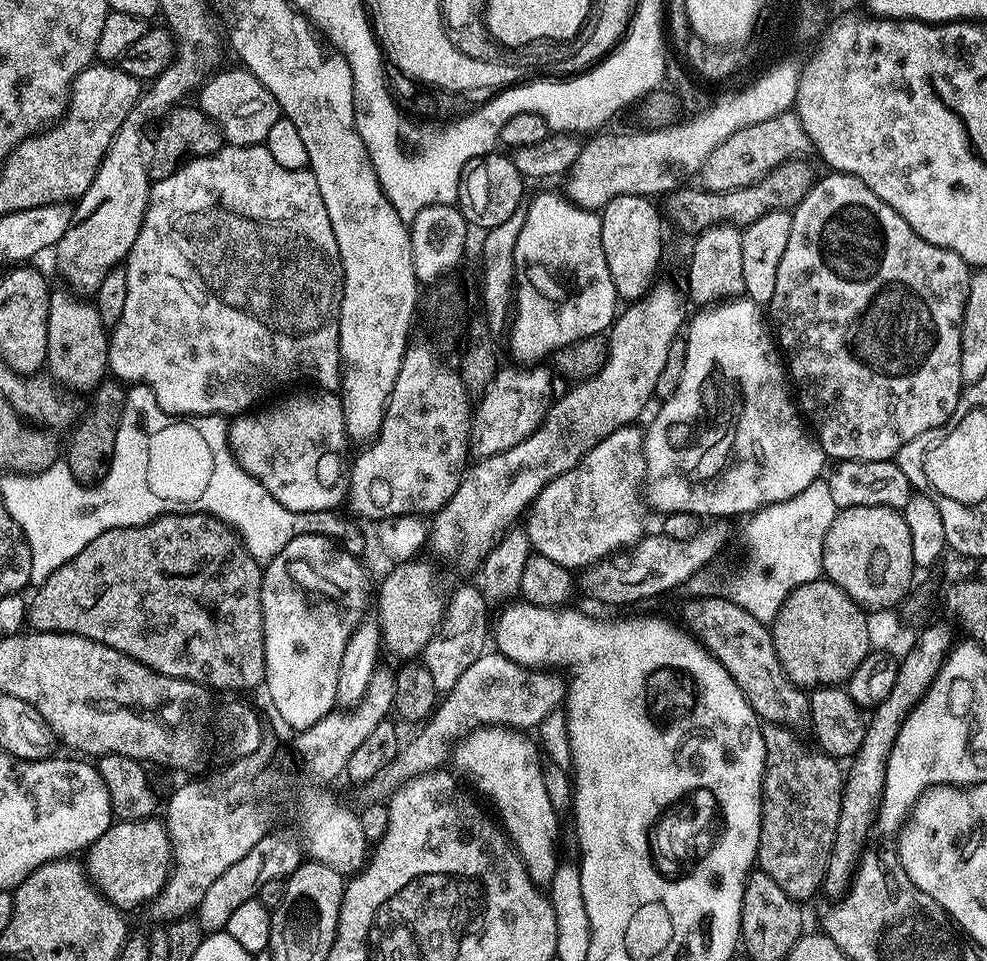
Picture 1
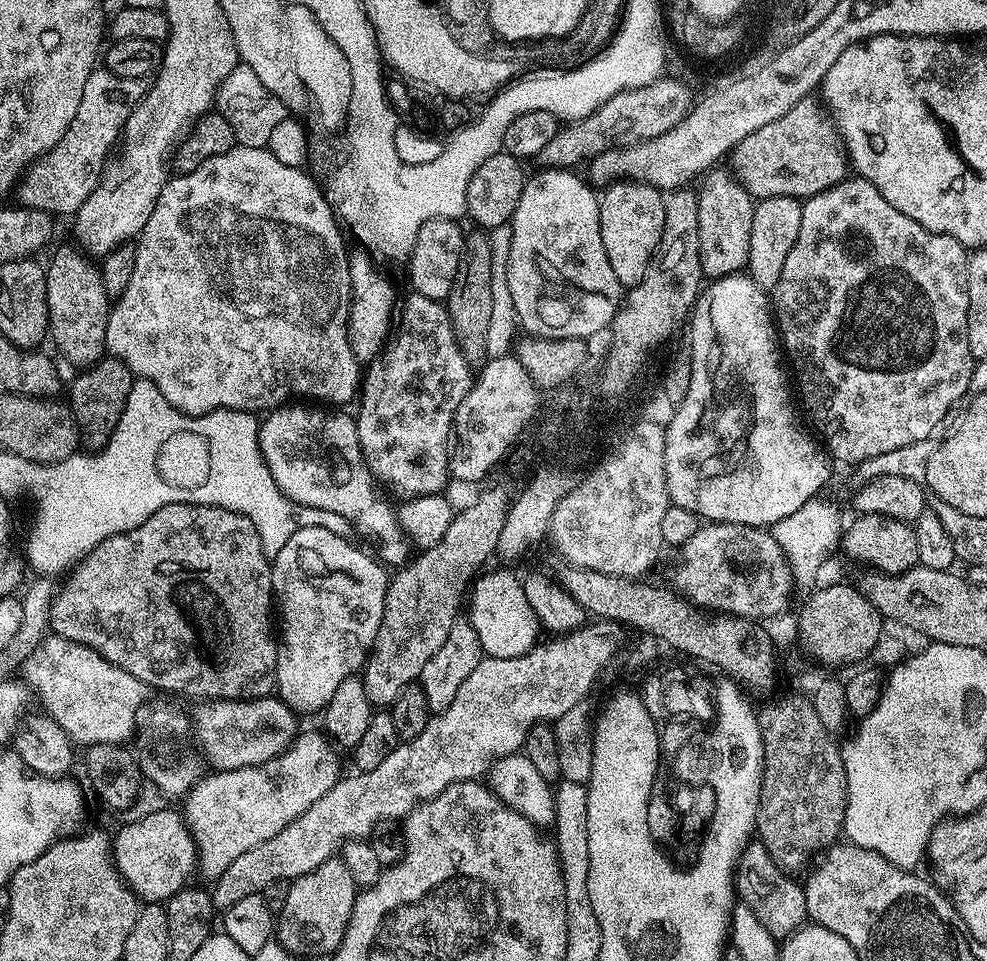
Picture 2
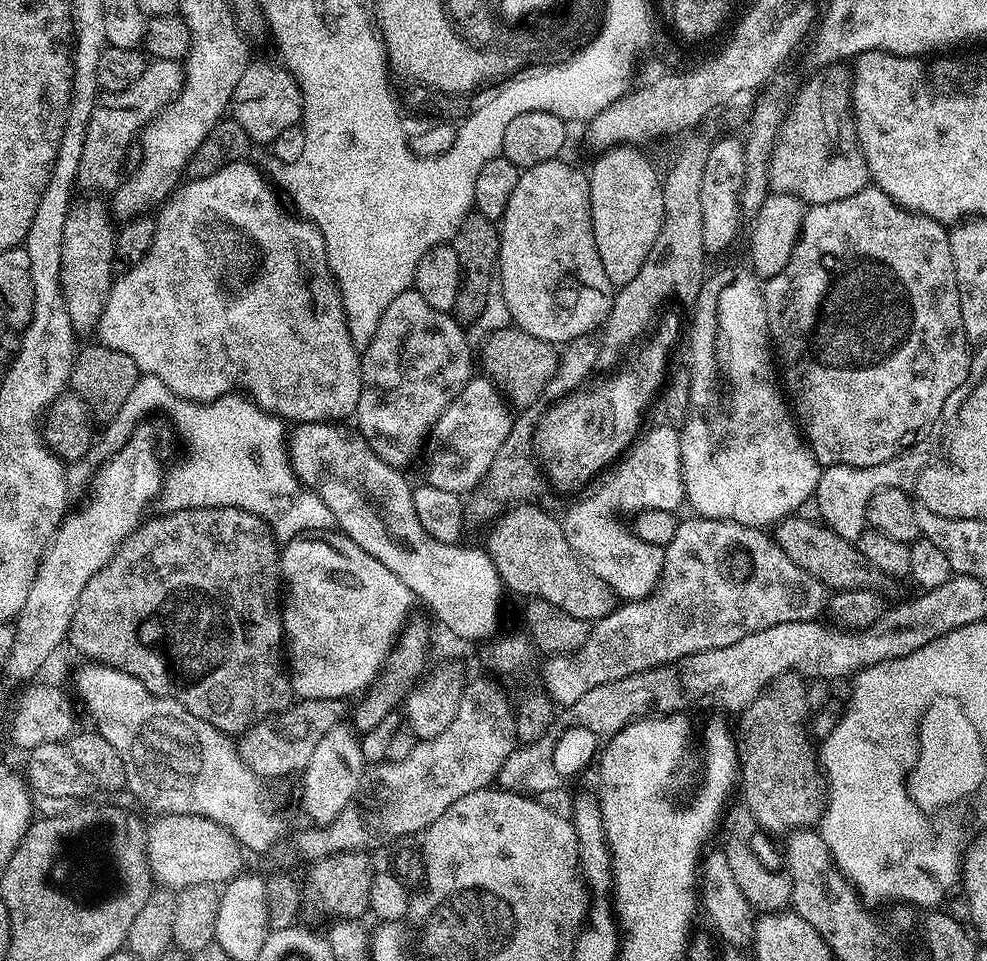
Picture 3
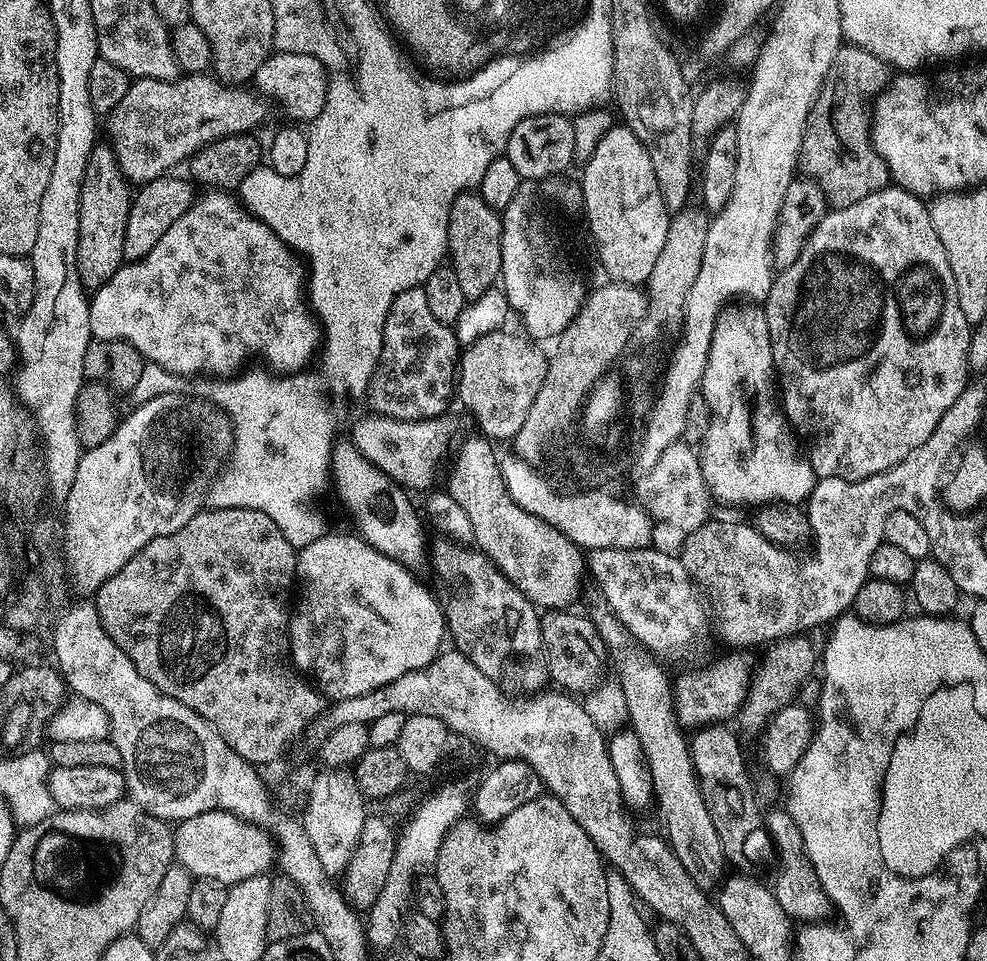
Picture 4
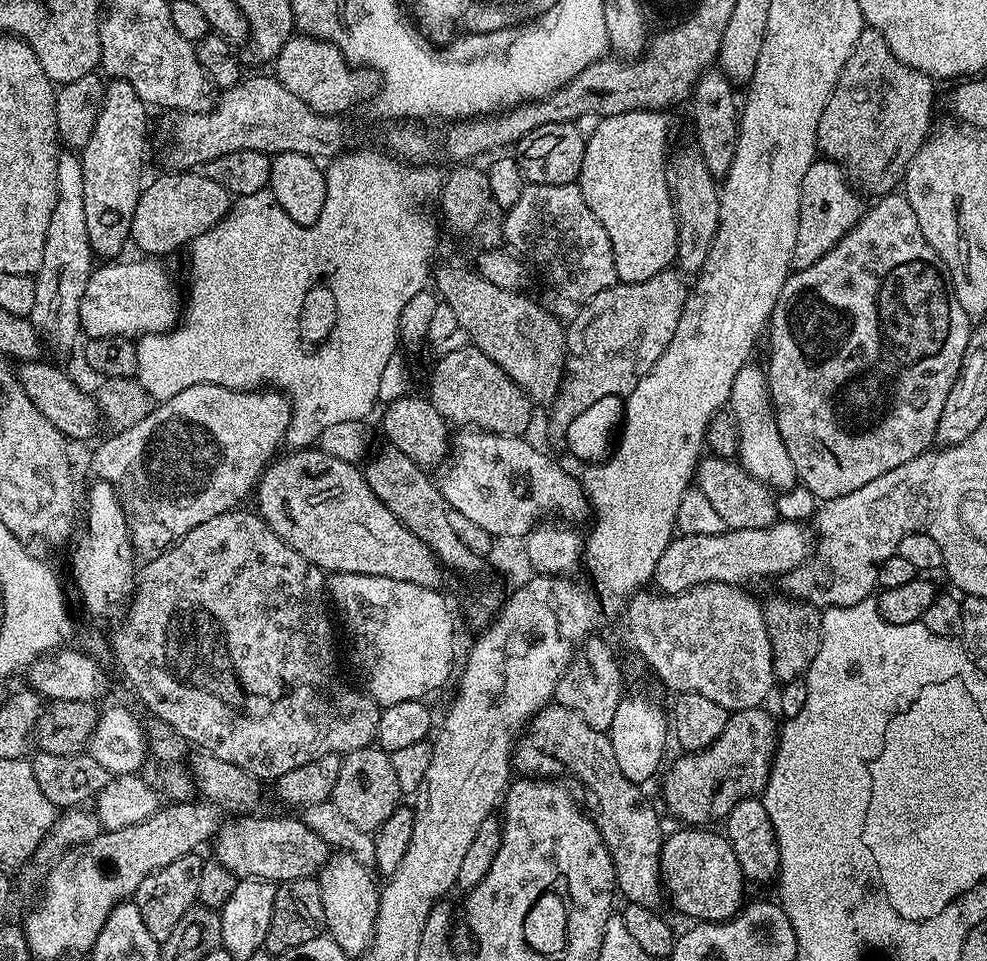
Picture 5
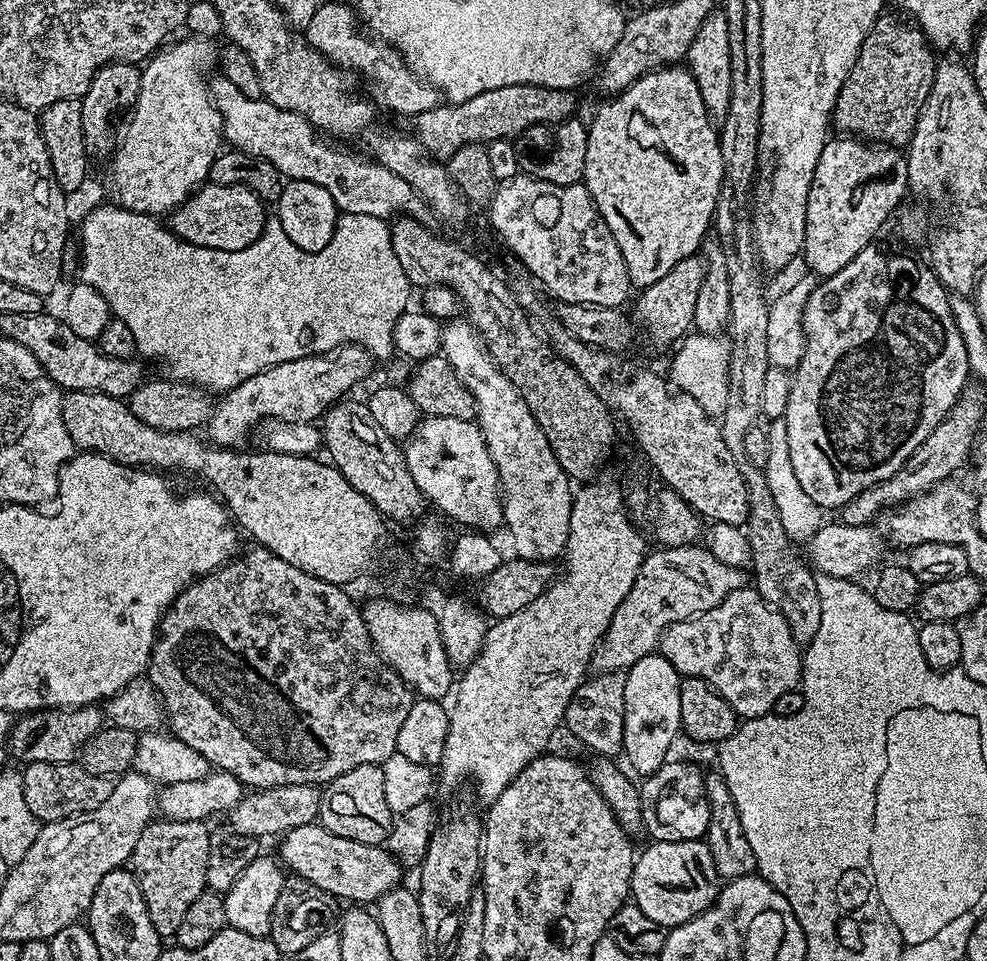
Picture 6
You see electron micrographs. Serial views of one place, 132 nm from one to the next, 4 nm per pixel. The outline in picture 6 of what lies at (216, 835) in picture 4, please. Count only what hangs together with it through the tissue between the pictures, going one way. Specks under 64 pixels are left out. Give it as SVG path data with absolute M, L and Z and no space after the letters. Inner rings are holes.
M318 822L285 832L279 844L279 859L291 875L314 882L314 886L326 890L340 902L352 900L348 902L356 906L368 906L378 902L390 889L401 883L402 865L387 847L354 842L350 838L330 834L330 830Z

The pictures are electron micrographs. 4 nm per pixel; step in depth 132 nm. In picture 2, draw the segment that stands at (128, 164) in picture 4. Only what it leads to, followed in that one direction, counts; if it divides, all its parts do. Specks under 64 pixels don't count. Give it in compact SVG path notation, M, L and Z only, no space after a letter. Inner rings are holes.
M100 66L86 78L86 90L82 90L82 102L74 122L62 134L58 146L54 146L42 159L26 172L18 186L19 203L26 208L47 212L53 218L71 217L94 194L100 178L109 163L108 151L117 147L126 122L140 99L148 93L150 84L145 78L118 78Z

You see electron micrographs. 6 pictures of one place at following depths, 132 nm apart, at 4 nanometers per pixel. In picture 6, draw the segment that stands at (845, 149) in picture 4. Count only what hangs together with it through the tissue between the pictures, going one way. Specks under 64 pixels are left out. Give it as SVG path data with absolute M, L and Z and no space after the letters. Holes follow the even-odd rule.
M881 14L871 30L864 35L858 58L836 99L834 124L835 127L837 124L844 131L841 133L847 134L849 137L903 149L912 141L912 135L916 133L918 114L930 94L930 86L934 86L938 56L915 23L909 22L899 15L896 15L897 17L888 15Z

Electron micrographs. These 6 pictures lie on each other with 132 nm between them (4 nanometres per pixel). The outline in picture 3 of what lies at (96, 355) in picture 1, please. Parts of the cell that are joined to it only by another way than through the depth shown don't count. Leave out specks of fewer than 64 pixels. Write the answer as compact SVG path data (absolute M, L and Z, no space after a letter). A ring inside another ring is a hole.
M88 194L73 199L66 214L66 227L62 234L62 292L66 298L66 312L70 314L73 328L95 329L102 318L106 298L112 289L114 271L112 264L117 263L116 234L114 213L107 199L96 194Z

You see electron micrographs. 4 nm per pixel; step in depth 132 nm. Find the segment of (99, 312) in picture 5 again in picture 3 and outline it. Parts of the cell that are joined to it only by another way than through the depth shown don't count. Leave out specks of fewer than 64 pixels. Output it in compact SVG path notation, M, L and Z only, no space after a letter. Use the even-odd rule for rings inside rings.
M252 162L231 164L206 178L189 179L181 183L164 201L159 209L160 214L155 215L156 233L146 258L142 258L142 262L131 265L121 276L119 273L113 279L112 289L106 298L106 306L102 310L102 318L98 325L98 340L110 350L122 350L122 354L130 354L130 358L134 358L143 375L162 378L162 382L166 382L173 394L187 400L197 400L199 404L206 404L210 400L240 393L246 394L248 399L253 400L262 410L279 416L285 422L344 422L355 417L358 406L361 389L360 356L348 334L348 323L344 318L340 292L337 291L332 272L328 269L326 248L320 231L308 220L297 218L295 215L287 216L276 201L275 195L277 196L277 193L273 185Z

